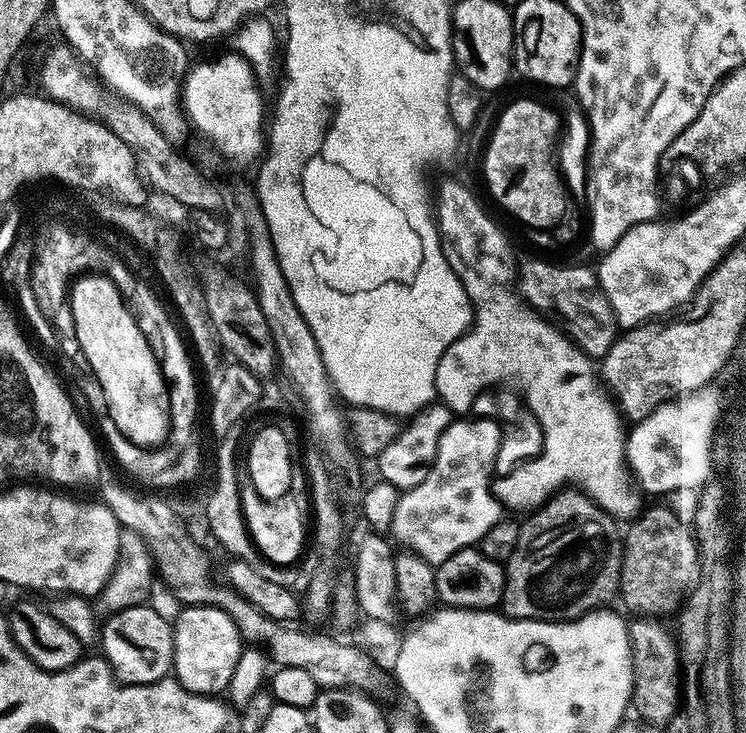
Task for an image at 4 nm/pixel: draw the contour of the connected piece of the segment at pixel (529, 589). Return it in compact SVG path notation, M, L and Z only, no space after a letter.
M561 490L549 496L545 504L540 505L521 523L518 544L514 546L514 552L510 554L510 558L504 564L504 592L499 603L503 615L510 616L513 620L575 620L578 616L584 616L587 612L607 605L604 603L612 595L615 597L620 591L621 553L616 548L612 549L612 524L614 525L613 517L601 510L594 501L589 500L579 490Z

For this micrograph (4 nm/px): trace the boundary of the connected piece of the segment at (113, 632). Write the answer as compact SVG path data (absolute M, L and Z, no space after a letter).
M136 604L133 608L123 608L121 612L113 612L103 621L102 631L99 633L99 643L104 643L103 659L112 667L112 674L117 680L126 684L153 684L156 680L163 680L173 671L172 655L174 654L173 625L160 612L148 608L144 604Z

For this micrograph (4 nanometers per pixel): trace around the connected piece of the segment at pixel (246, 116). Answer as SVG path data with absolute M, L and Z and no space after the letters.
M239 54L231 55L208 60L189 71L186 77L186 116L226 159L236 164L248 164L266 148L264 100L260 97L260 88L256 85L258 77L252 67Z

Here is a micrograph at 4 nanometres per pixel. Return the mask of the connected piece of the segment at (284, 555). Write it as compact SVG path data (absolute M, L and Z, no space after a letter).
M237 443L236 458L237 461L240 461L236 465L236 477L238 478L238 490L240 491L240 501L242 502L244 521L248 527L248 533L251 534L257 550L260 551L260 555L266 557L271 564L292 566L292 563L299 558L300 551L303 550L304 552L306 548L306 542L304 546L304 519L306 519L306 513L298 510L298 502L294 502L294 498L290 494L282 498L267 500L266 498L262 498L262 494L258 494L258 490L254 490L254 482L250 482L250 470L247 463L244 463L248 459L247 443Z

